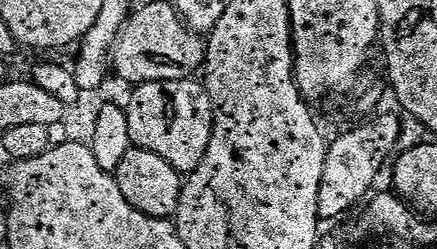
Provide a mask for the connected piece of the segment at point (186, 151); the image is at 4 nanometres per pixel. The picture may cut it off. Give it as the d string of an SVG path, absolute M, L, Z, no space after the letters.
M197 79L146 81L132 92L125 114L134 146L158 153L182 175L193 173L203 155L207 155L213 134L215 101L210 97L208 88L202 82L200 85Z

